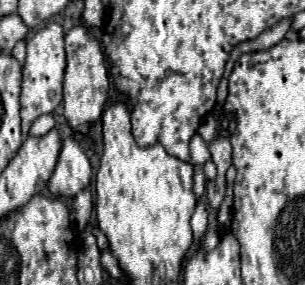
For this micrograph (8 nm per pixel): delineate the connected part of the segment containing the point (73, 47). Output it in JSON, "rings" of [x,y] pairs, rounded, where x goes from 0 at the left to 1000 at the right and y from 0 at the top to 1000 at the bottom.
{"rings":[[[266,84],[220,112],[213,175],[220,175],[220,239],[213,239],[213,288],[207,288],[213,414],[239,456],[285,463],[292,442],[331,414],[344,358],[351,358],[351,330],[357,330],[344,189],[325,140]]]}

